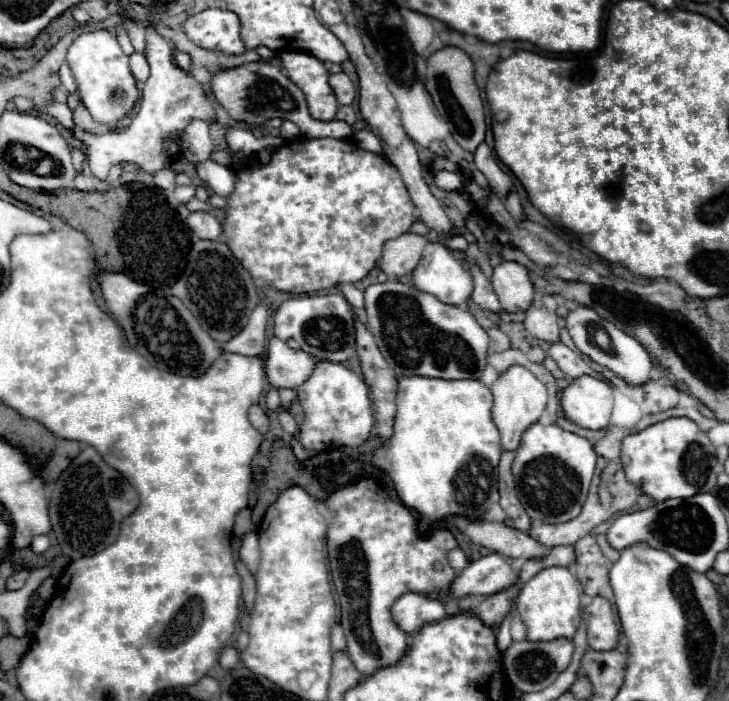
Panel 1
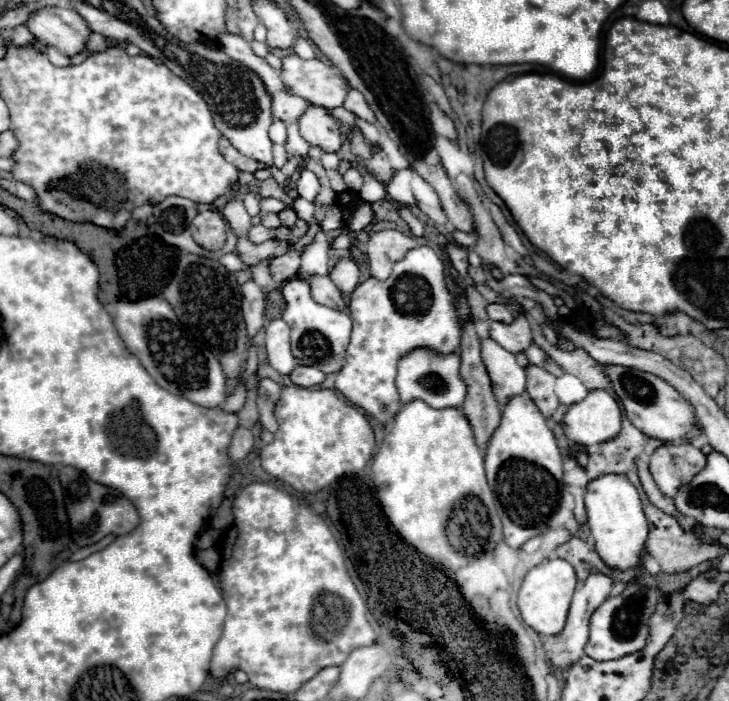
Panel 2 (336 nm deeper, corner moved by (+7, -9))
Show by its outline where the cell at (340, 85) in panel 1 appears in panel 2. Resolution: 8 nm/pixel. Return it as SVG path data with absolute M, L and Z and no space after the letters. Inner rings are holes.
M288 54L282 58L282 82L294 94L326 110L342 106L348 94L346 80L340 74L334 74L330 66L318 58L302 60L298 54Z

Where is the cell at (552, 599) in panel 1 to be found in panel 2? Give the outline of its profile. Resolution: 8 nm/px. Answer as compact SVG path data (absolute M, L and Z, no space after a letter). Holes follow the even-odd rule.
M553 556L544 564L534 566L526 574L522 588L520 588L520 594L518 594L520 614L522 614L524 622L542 636L558 634L564 628L574 590L576 590L576 572L574 572L572 564L568 564L564 558Z

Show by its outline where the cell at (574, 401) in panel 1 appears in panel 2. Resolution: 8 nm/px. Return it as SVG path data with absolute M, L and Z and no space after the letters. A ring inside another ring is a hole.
M592 390L588 396L572 404L564 414L564 434L582 446L612 440L620 432L622 412L618 402L606 390Z

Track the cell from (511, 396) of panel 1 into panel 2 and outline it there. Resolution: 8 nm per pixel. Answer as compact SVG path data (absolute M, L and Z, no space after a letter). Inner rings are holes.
M492 338L482 340L482 360L490 374L494 396L500 406L504 406L512 396L522 394L526 390L524 368L518 366L512 352L504 350Z

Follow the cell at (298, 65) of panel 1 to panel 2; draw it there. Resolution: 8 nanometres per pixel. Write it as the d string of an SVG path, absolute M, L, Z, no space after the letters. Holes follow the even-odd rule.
M310 106L298 120L298 124L300 124L300 136L310 146L318 146L324 152L338 152L338 148L342 146L340 126L326 108Z

